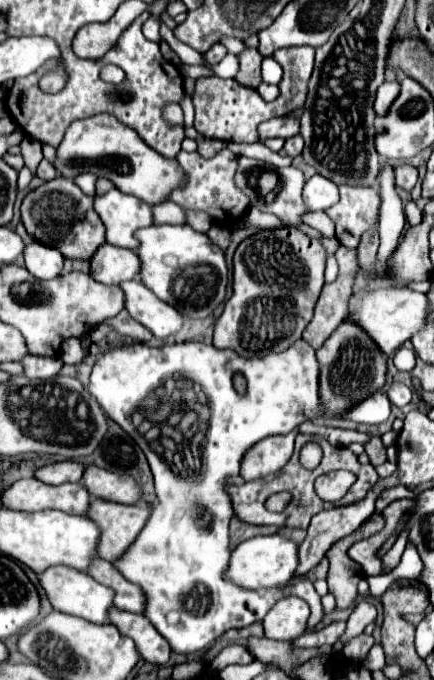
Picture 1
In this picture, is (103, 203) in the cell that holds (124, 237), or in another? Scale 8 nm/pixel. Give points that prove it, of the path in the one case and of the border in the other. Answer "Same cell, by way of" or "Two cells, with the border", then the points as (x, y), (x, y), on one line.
Same cell, by way of (116, 219)

